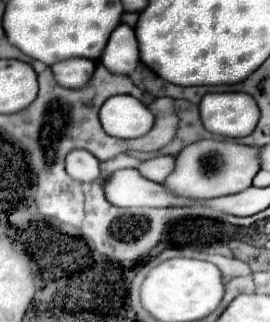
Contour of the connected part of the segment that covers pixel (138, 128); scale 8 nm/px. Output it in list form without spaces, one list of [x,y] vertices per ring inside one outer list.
[[[113,95],[109,97],[101,111],[103,129],[119,139],[135,139],[143,137],[151,131],[155,117],[153,113],[131,95]]]

